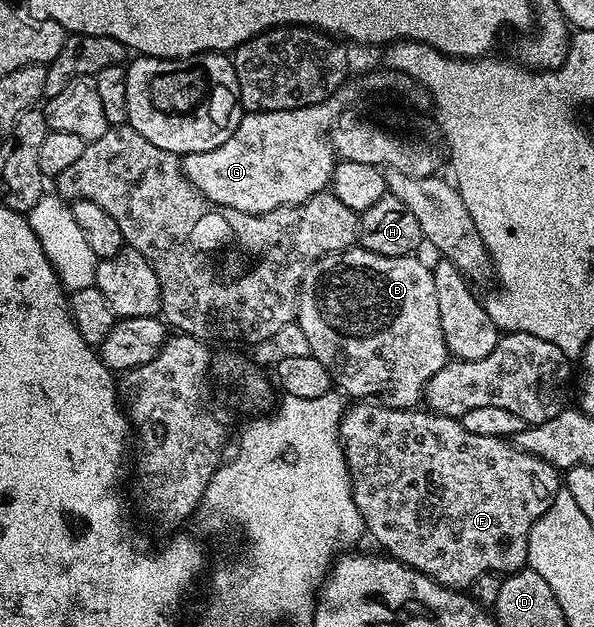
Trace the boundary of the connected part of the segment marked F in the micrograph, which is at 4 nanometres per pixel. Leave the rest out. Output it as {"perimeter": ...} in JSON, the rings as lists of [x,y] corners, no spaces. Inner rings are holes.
{"perimeter":[[[363,399],[344,412],[339,421],[339,440],[343,443],[343,454],[347,460],[347,470],[351,476],[351,490],[353,491],[353,503],[357,503],[357,511],[363,520],[363,528],[380,545],[382,552],[388,557],[397,559],[410,569],[418,573],[429,575],[437,583],[441,583],[450,589],[466,590],[477,575],[486,573],[498,573],[506,575],[515,573],[518,569],[527,565],[527,552],[529,551],[529,535],[533,523],[549,511],[553,499],[561,491],[561,473],[554,465],[545,463],[532,453],[526,453],[524,449],[518,449],[510,440],[489,435],[473,435],[473,431],[465,431],[462,420],[446,417],[445,414],[428,411],[423,407],[409,409],[394,409],[382,403],[376,403],[371,399]]]}

